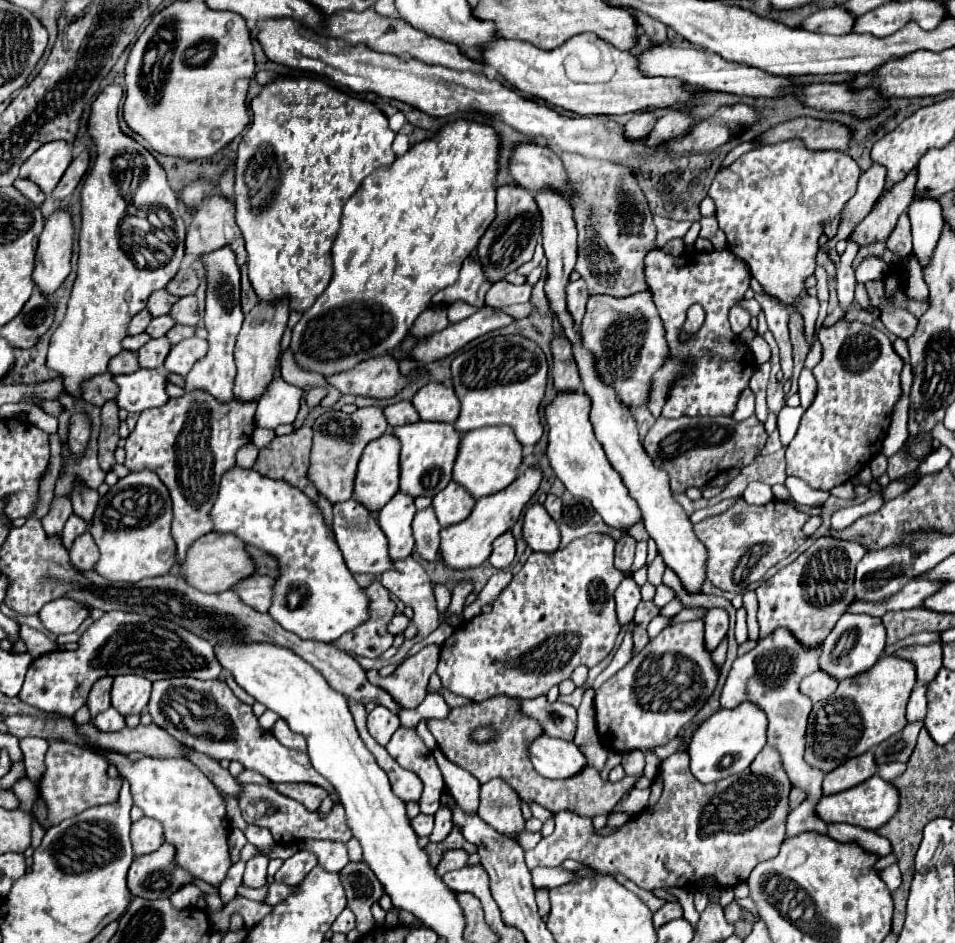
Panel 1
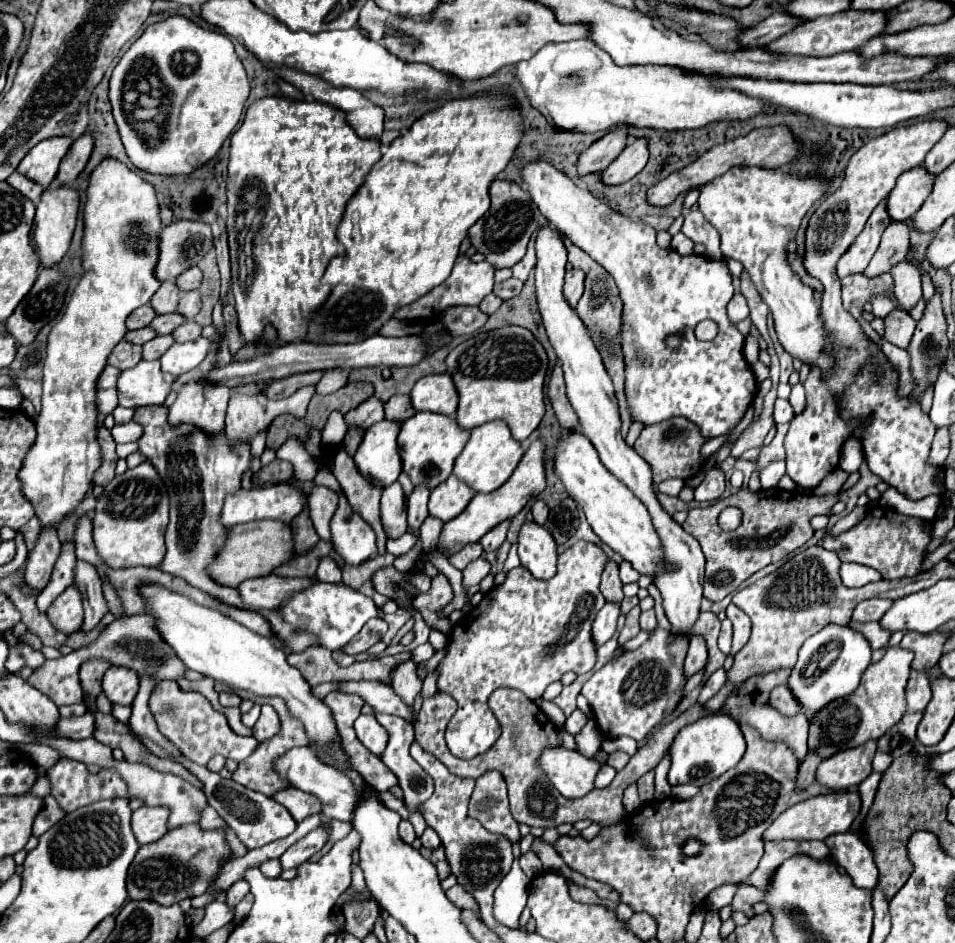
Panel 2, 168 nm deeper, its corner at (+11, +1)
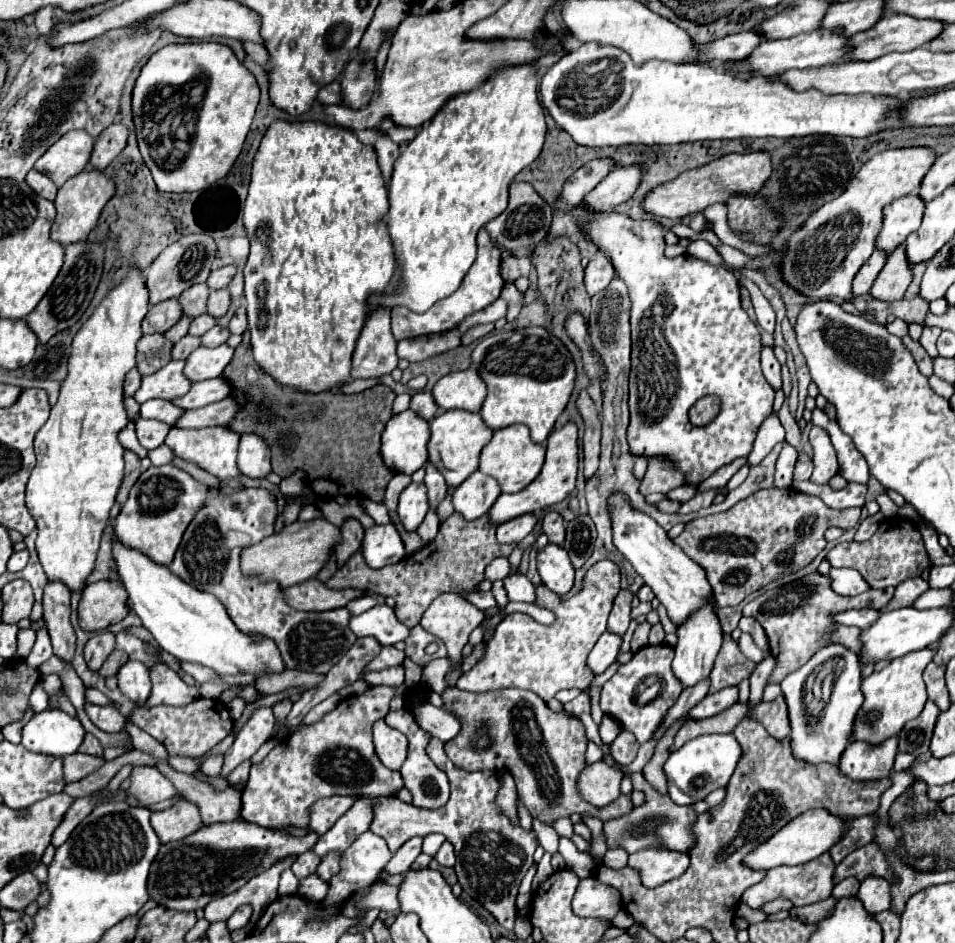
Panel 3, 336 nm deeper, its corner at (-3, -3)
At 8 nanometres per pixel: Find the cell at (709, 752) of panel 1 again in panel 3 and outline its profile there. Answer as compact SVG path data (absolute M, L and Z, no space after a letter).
M732 733L726 735L702 735L688 743L684 743L678 751L674 751L666 765L666 777L668 777L668 795L678 805L692 805L696 801L702 801L710 791L718 787L726 787L738 761L742 757L740 743Z

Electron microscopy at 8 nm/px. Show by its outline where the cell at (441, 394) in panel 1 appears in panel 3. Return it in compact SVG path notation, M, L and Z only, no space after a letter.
M466 369L442 377L434 385L432 397L442 411L464 409L476 413L486 397L486 385L482 385L474 369Z

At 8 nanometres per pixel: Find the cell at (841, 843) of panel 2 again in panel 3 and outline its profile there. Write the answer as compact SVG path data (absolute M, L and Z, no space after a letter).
M870 875L862 881L858 897L870 913L880 913L890 909L890 883L884 877Z

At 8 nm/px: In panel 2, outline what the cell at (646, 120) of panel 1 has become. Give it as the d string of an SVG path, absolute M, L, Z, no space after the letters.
M628 127L612 129L602 139L598 139L588 149L584 149L576 161L578 177L604 171L626 147L626 131L628 131Z

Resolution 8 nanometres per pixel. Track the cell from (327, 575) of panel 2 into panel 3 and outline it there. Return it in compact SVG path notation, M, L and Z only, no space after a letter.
M362 595L362 597L352 599L352 601L346 605L346 609L348 609L352 615L358 615L358 613L368 611L368 609L374 607L374 605L376 605L376 599L374 599L372 595Z

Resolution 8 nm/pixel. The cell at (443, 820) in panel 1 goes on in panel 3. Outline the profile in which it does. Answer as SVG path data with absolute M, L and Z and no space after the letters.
M444 841L442 847L440 847L440 851L436 853L434 859L436 859L440 865L452 867L452 865L454 865L454 847L452 847L448 841Z

